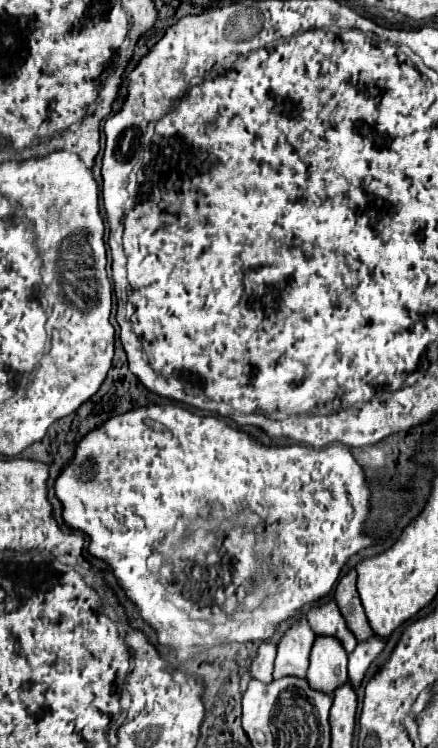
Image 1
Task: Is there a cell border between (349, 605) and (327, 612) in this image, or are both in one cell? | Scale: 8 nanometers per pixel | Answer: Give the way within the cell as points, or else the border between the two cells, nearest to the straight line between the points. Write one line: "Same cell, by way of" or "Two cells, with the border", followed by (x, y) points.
Two cells, with the border (331, 596), (336, 600), (348, 627), (354, 632), (359, 642)

